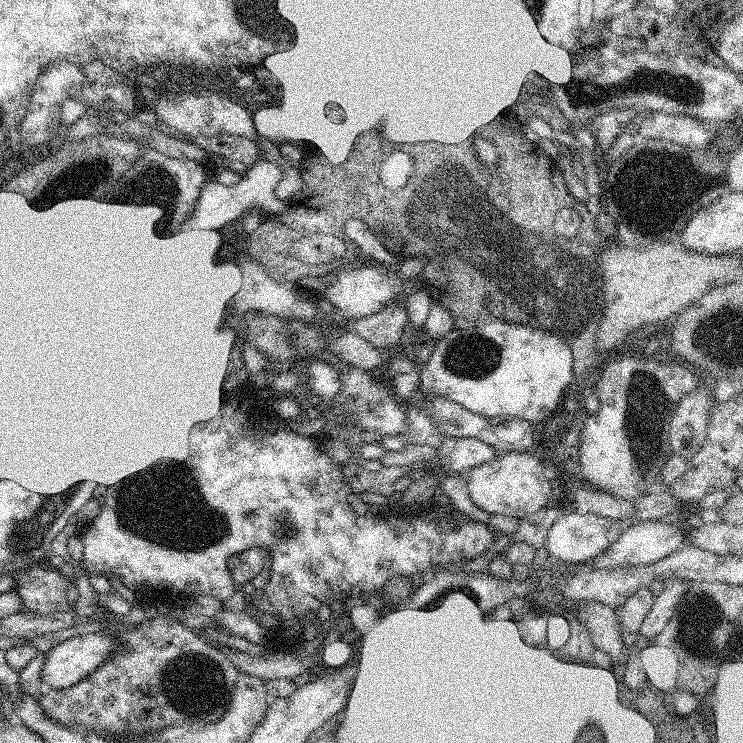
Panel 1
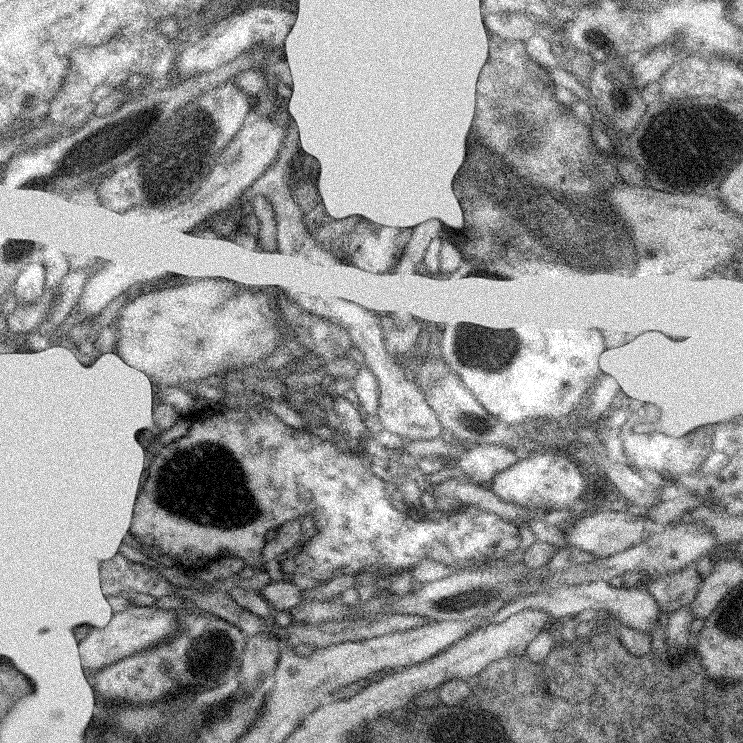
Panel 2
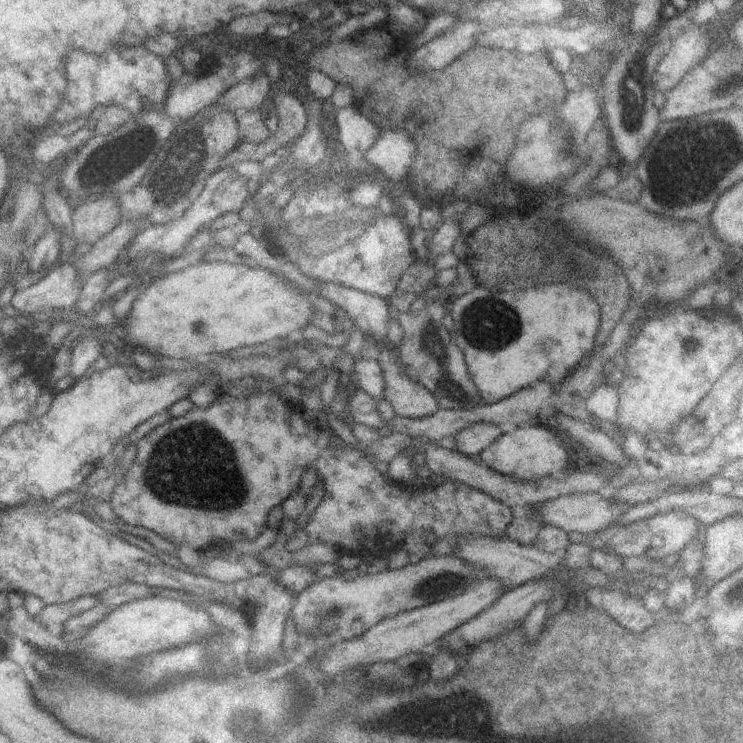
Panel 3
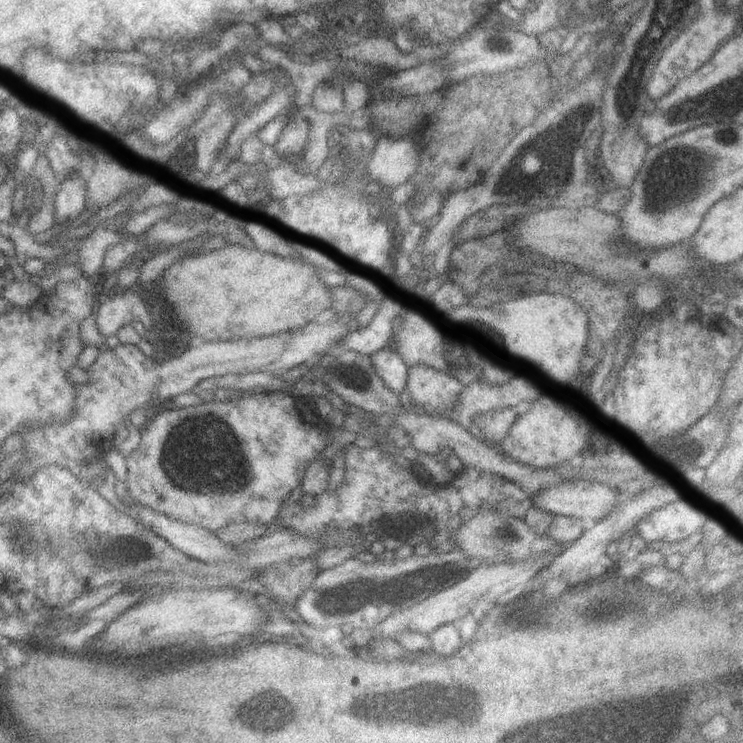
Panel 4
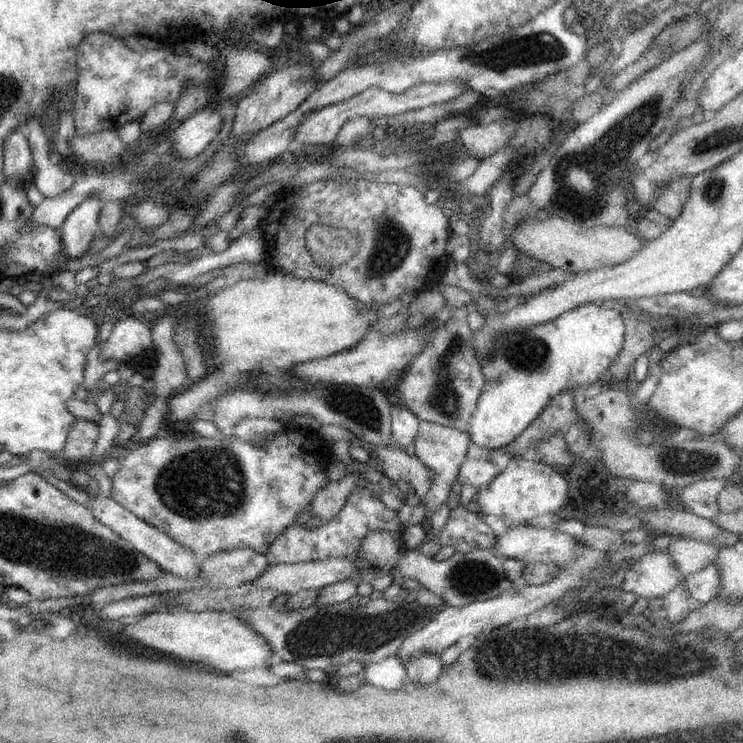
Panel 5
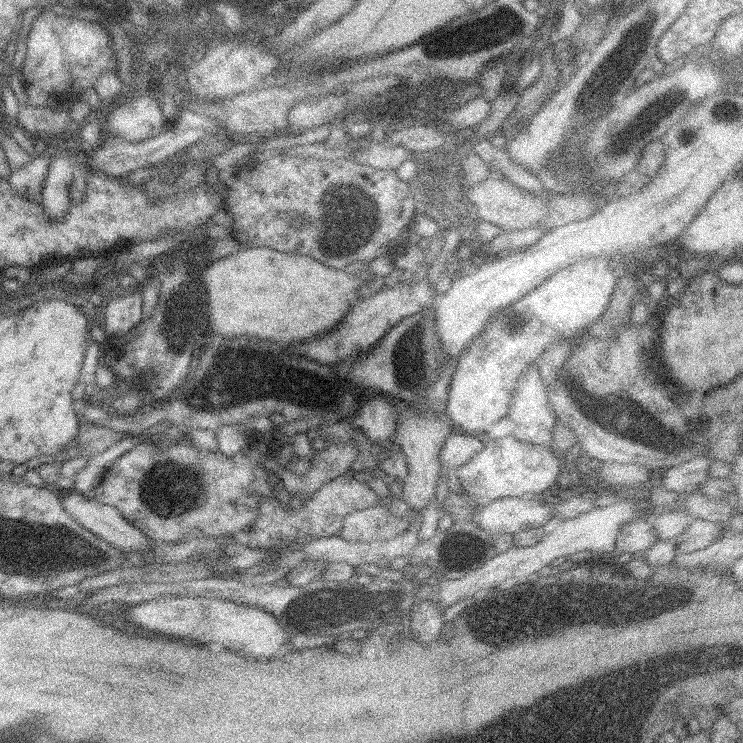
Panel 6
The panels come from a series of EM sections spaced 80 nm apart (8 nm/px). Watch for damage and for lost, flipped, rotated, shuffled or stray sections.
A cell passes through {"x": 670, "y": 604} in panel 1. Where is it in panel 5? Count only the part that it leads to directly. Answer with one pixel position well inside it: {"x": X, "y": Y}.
{"x": 742, "y": 576}

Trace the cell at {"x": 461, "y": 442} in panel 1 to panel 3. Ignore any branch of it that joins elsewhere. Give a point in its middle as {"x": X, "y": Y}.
{"x": 471, "y": 442}

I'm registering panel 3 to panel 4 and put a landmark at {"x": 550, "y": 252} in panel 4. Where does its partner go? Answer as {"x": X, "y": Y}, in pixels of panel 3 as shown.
{"x": 568, "y": 240}

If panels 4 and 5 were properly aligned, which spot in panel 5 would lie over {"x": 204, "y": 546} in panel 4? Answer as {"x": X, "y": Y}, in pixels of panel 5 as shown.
{"x": 199, "y": 570}

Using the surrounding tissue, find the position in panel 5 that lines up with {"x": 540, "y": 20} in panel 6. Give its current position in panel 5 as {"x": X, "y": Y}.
{"x": 580, "y": 45}

